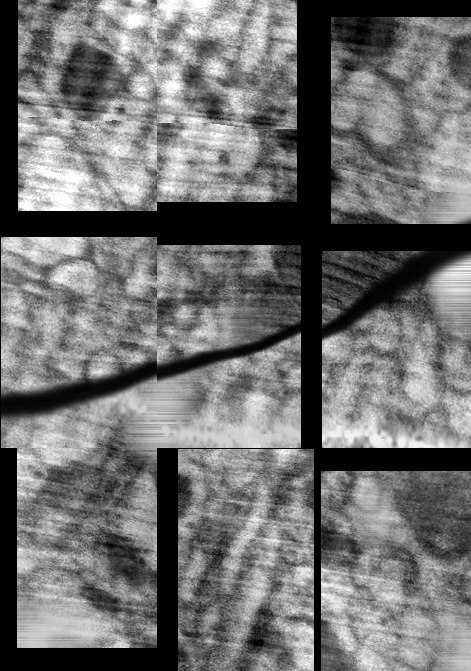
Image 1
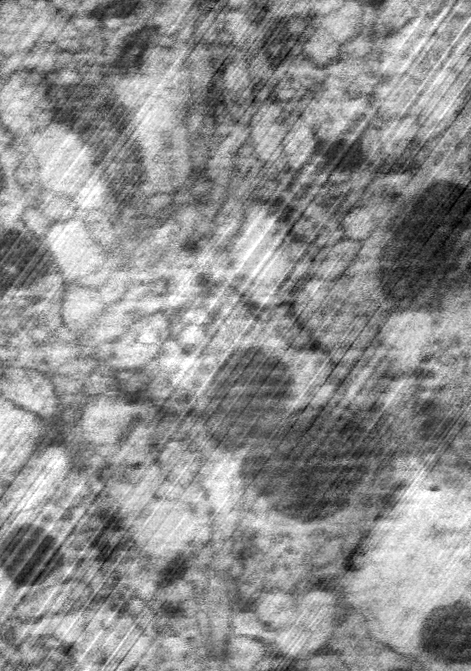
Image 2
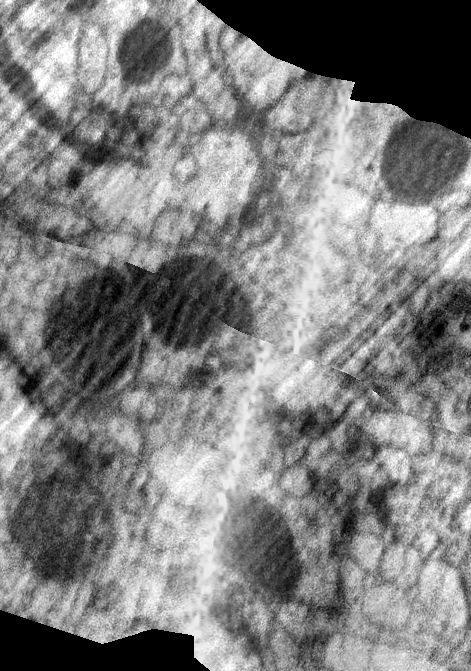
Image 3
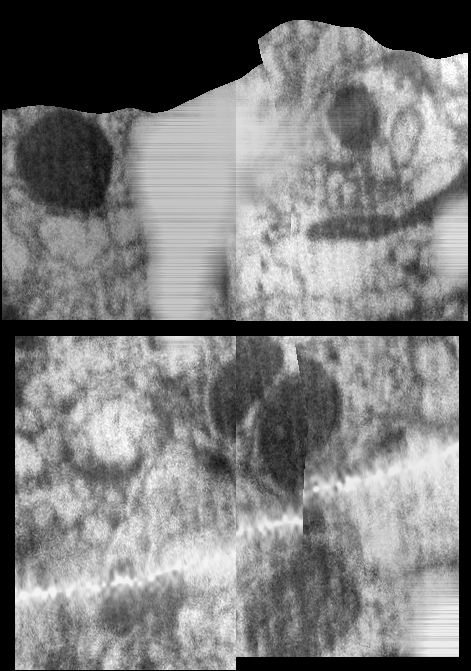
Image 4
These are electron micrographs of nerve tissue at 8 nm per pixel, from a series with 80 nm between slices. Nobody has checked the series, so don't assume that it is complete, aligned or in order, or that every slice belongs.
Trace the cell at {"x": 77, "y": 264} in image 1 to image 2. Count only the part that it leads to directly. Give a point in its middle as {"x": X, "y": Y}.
{"x": 28, "y": 390}

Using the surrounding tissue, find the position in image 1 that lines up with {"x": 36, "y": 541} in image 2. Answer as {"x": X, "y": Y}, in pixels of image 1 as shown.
{"x": 94, "y": 99}

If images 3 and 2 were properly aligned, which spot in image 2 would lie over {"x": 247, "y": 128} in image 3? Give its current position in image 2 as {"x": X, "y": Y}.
{"x": 60, "y": 429}

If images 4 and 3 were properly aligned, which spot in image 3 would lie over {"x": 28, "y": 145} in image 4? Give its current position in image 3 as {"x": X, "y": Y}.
{"x": 466, "y": 147}

